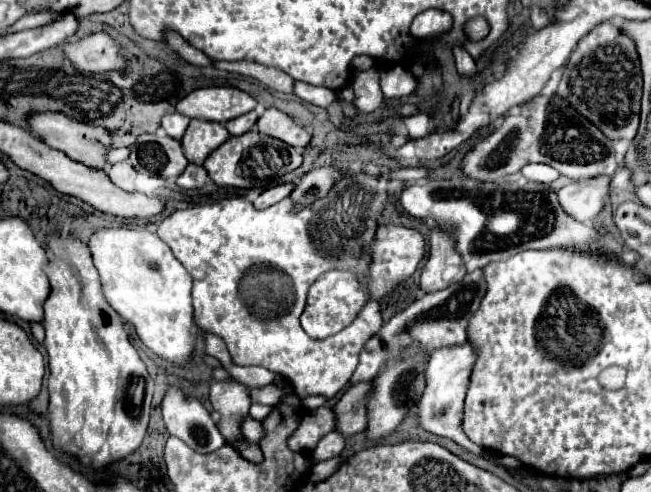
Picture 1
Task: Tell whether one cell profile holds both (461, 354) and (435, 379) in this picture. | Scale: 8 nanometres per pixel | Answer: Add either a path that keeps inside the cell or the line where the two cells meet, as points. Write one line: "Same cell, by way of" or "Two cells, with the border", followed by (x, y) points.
Same cell, by way of (448, 368)

